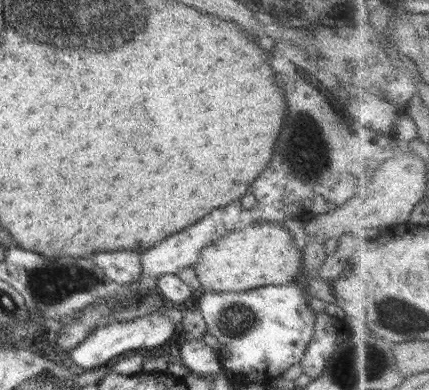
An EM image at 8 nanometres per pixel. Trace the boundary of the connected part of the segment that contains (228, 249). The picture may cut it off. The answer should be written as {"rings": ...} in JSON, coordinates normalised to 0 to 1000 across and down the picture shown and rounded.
{"rings":[[[604,572],[562,590],[529,595],[466,644],[455,682],[462,718],[480,749],[543,751],[625,731],[678,728],[683,713],[704,705],[706,654],[692,636],[683,597],[660,574]]]}

